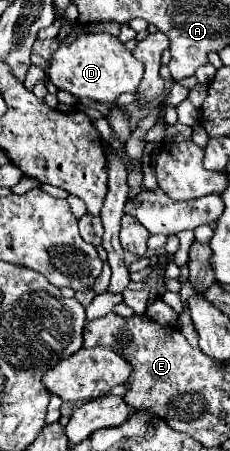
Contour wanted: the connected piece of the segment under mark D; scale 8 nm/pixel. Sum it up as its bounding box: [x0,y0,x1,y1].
[49,32,143,104]

